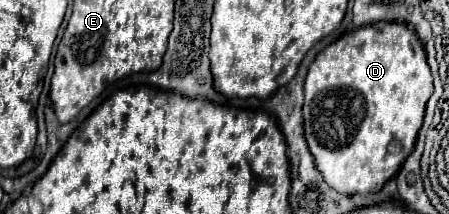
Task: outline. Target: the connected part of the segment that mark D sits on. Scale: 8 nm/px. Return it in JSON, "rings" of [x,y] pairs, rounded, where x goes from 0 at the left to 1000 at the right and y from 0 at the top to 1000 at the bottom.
{"rings":[[[844,98],[773,154],[719,229],[693,294],[679,369],[675,593],[688,706],[728,864],[764,911],[822,911],[849,893],[920,706],[960,435],[964,360],[951,304],[947,220],[902,107]]]}

